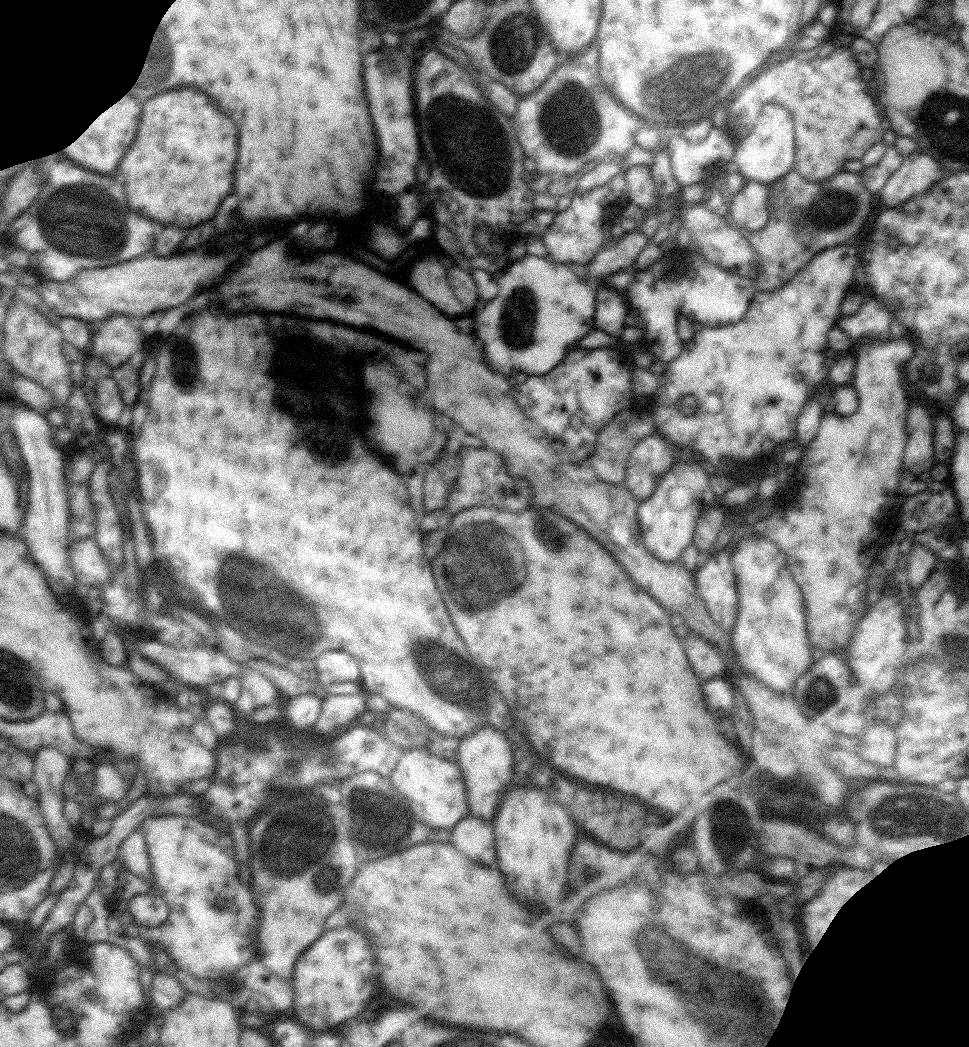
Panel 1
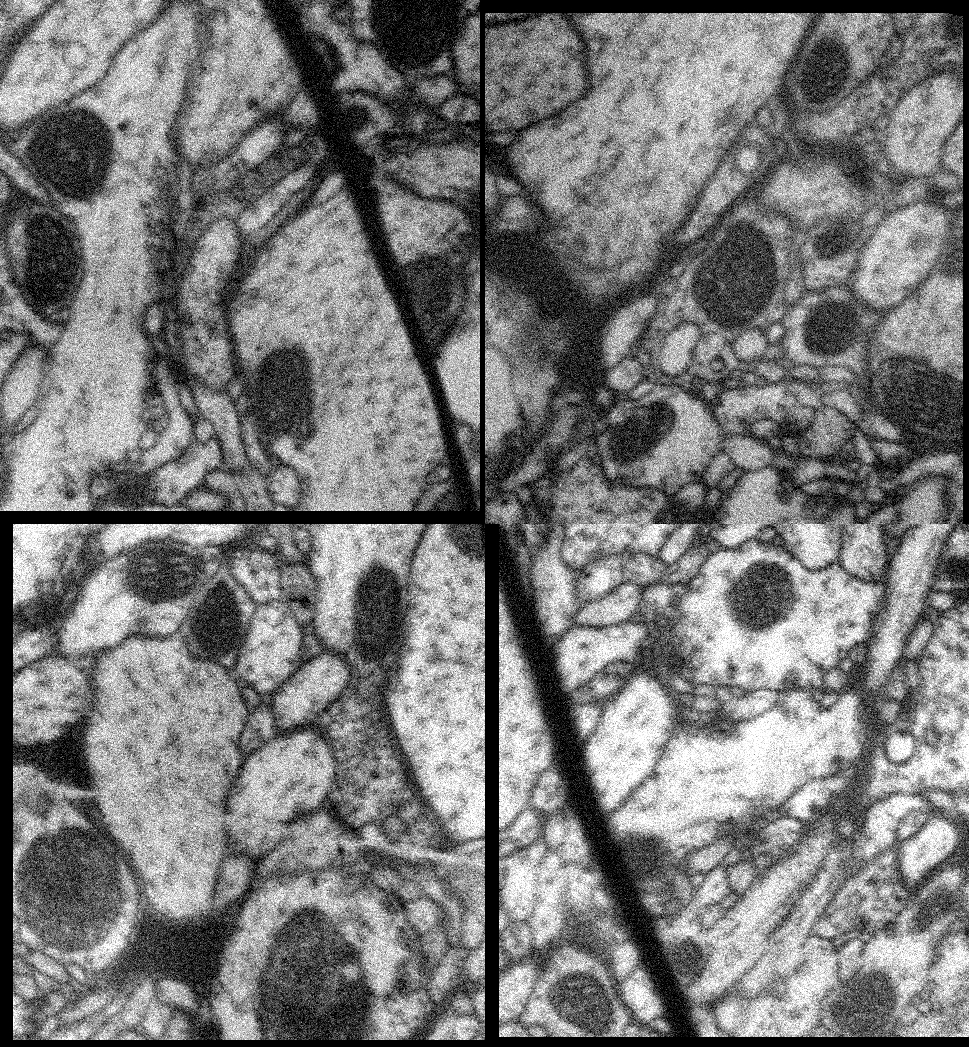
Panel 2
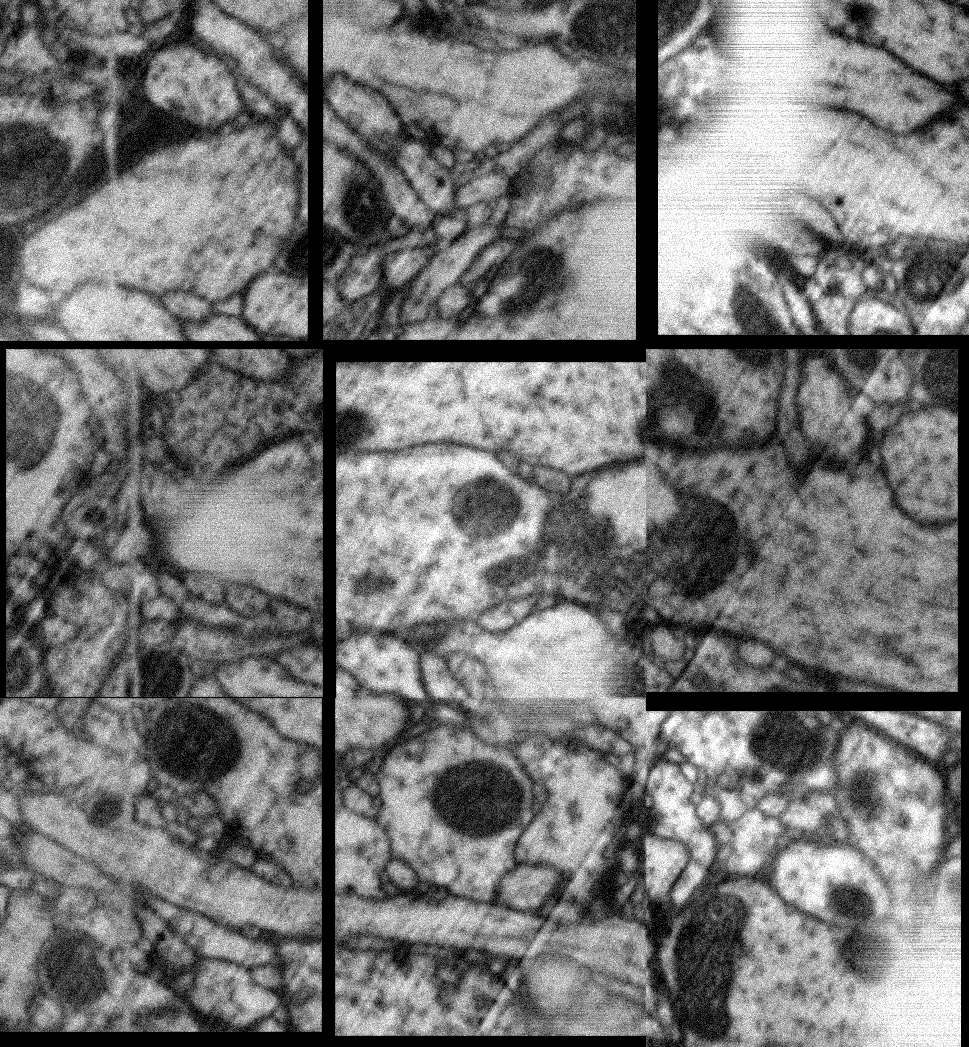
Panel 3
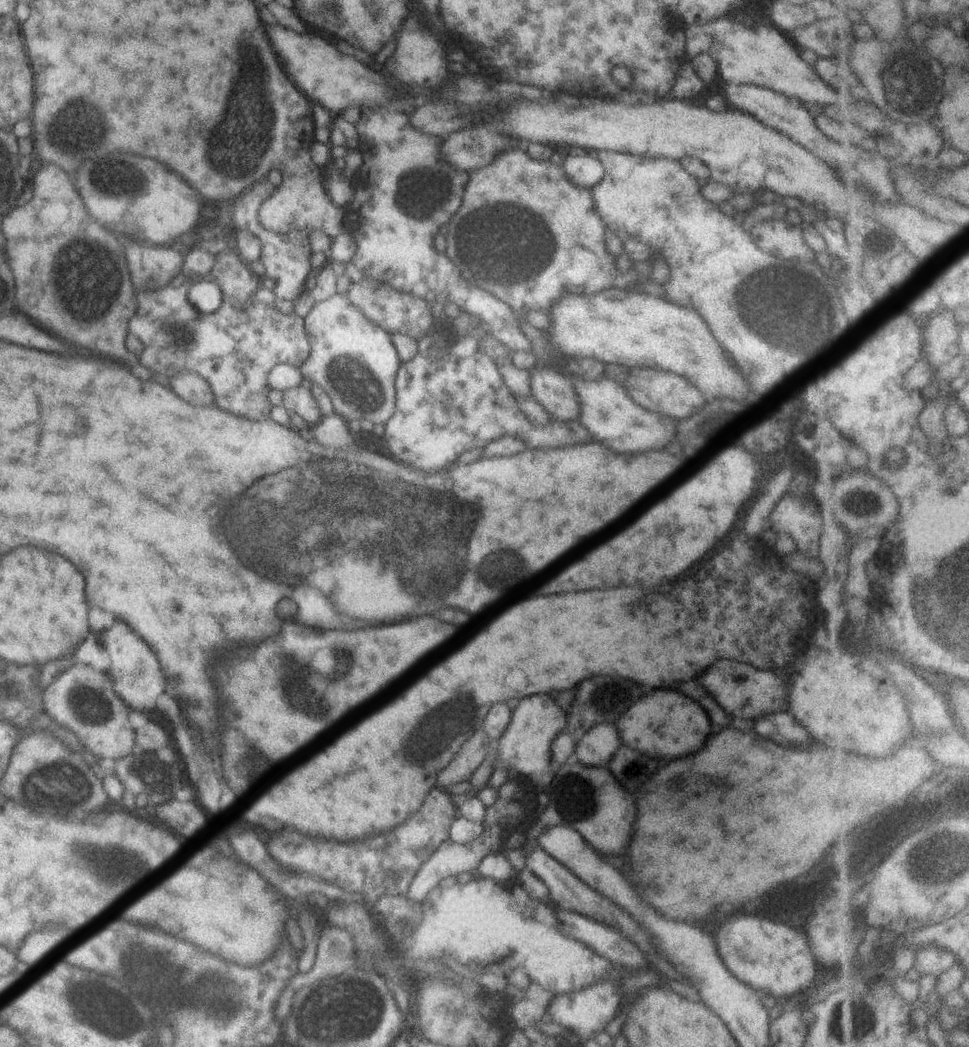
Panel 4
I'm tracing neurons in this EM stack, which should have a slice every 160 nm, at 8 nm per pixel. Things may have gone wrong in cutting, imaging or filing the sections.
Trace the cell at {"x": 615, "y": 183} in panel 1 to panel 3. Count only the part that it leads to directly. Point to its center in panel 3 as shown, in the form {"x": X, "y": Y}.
{"x": 673, "y": 817}

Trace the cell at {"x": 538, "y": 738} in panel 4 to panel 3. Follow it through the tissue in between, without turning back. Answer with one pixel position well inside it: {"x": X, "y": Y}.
{"x": 446, "y": 268}

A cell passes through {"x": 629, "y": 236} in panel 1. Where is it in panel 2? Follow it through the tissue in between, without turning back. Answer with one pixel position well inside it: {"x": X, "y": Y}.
{"x": 747, "y": 451}

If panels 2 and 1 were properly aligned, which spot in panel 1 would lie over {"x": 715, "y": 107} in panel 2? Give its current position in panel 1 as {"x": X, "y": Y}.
{"x": 326, "y": 52}

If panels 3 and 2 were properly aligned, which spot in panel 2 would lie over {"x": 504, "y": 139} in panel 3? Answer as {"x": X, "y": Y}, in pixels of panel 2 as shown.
{"x": 136, "y": 398}

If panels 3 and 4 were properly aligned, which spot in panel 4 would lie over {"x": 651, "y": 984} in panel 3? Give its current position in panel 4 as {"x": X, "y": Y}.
{"x": 303, "y": 81}

